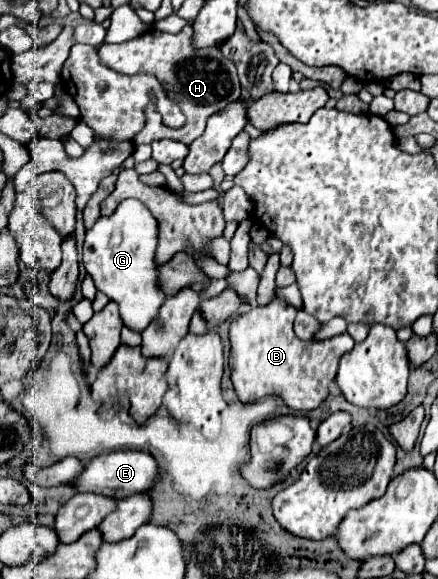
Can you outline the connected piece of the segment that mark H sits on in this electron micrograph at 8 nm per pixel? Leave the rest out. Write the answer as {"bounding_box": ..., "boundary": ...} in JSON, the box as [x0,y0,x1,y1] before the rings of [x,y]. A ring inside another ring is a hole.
{"bounding_box":[98,24,240,144],"boundary":[[[186,24],[178,34],[168,34],[168,32],[160,32],[152,28],[144,32],[142,36],[122,42],[122,44],[102,44],[98,48],[98,54],[102,58],[102,64],[110,66],[116,72],[126,75],[154,74],[164,84],[164,90],[168,92],[168,96],[180,104],[186,116],[184,128],[180,130],[166,128],[161,115],[155,111],[153,99],[145,109],[146,123],[140,130],[140,134],[134,138],[134,144],[150,144],[152,140],[158,140],[158,138],[170,138],[170,140],[178,140],[184,144],[192,144],[194,138],[198,138],[204,132],[206,120],[212,114],[224,110],[230,102],[240,98],[240,82],[236,76],[234,62],[224,58],[218,46],[196,50],[192,46],[192,26],[190,24]],[[144,42],[156,42],[156,44],[144,44]],[[144,46],[156,46],[156,48],[144,48]]]}

